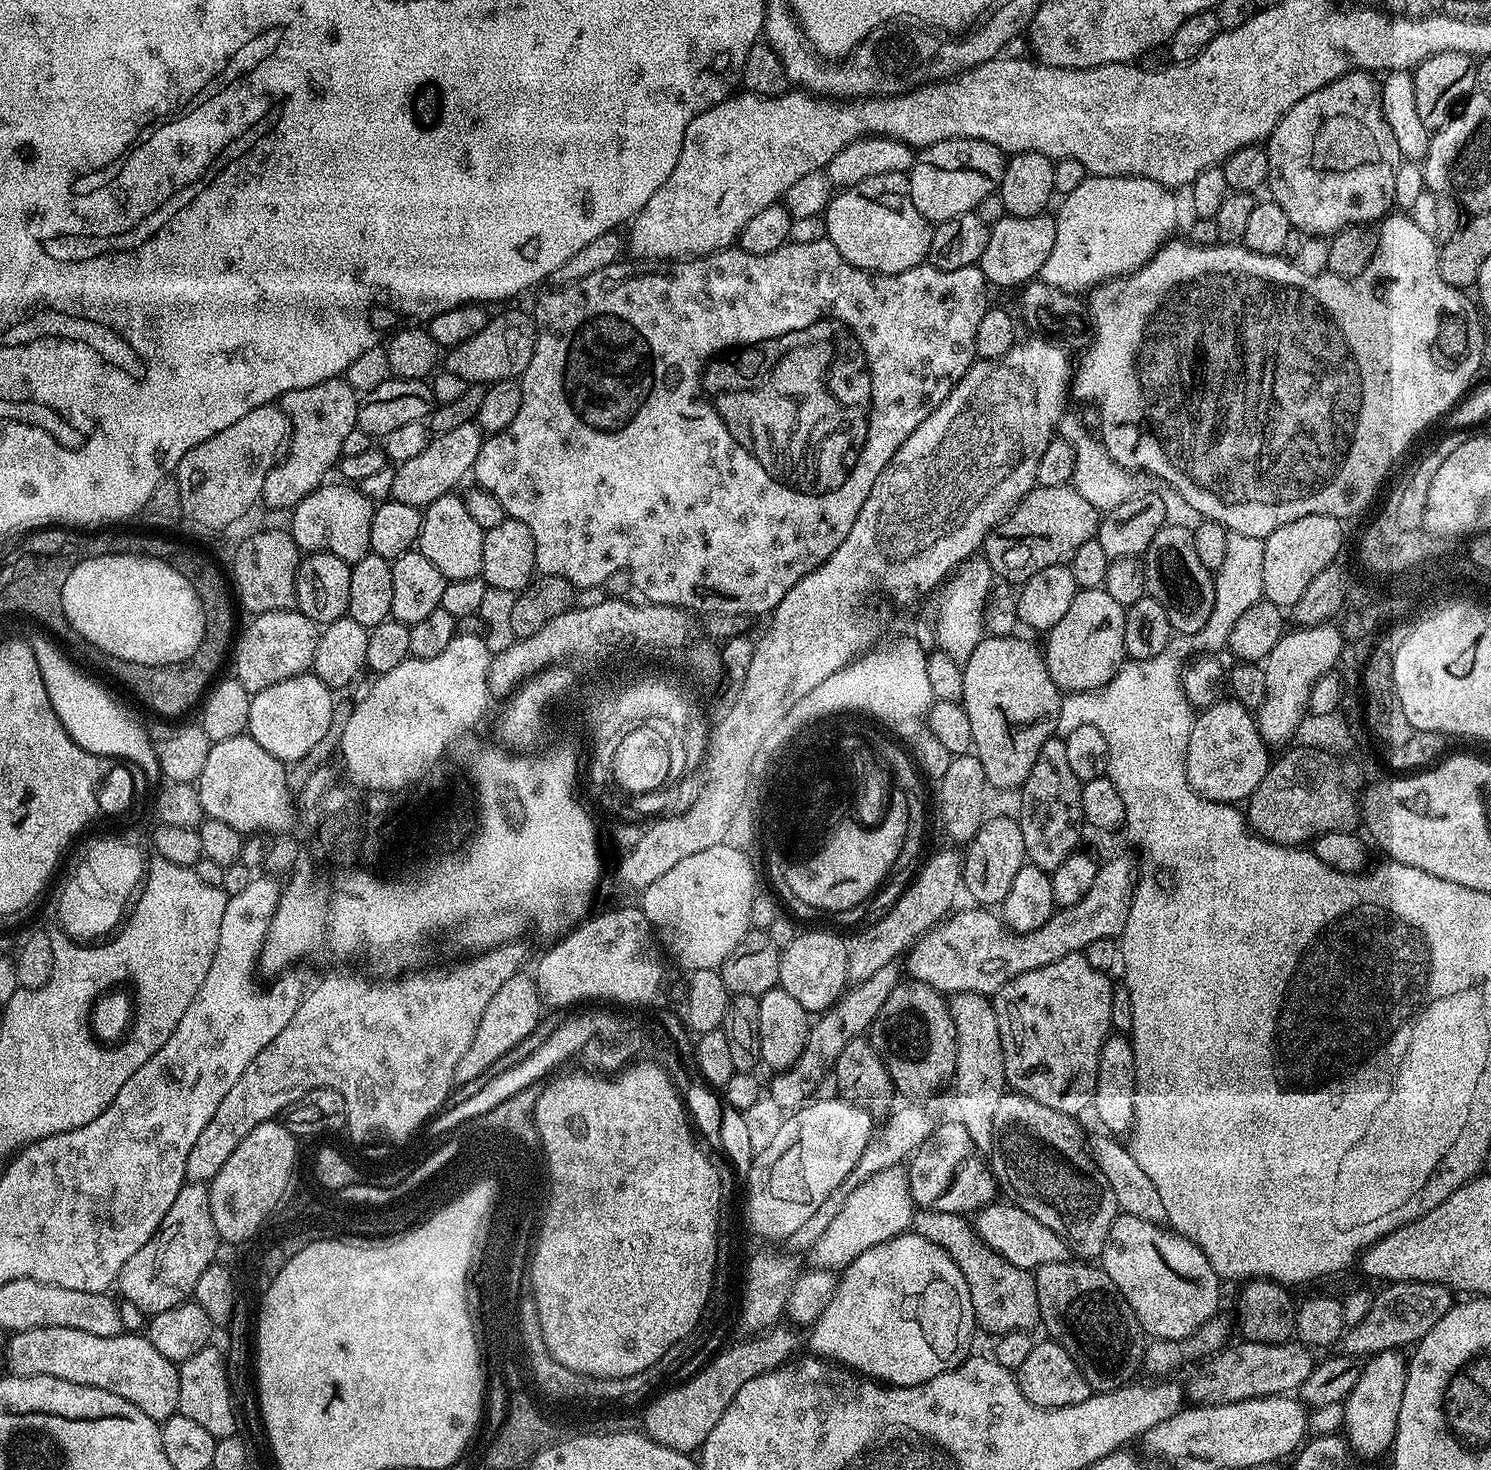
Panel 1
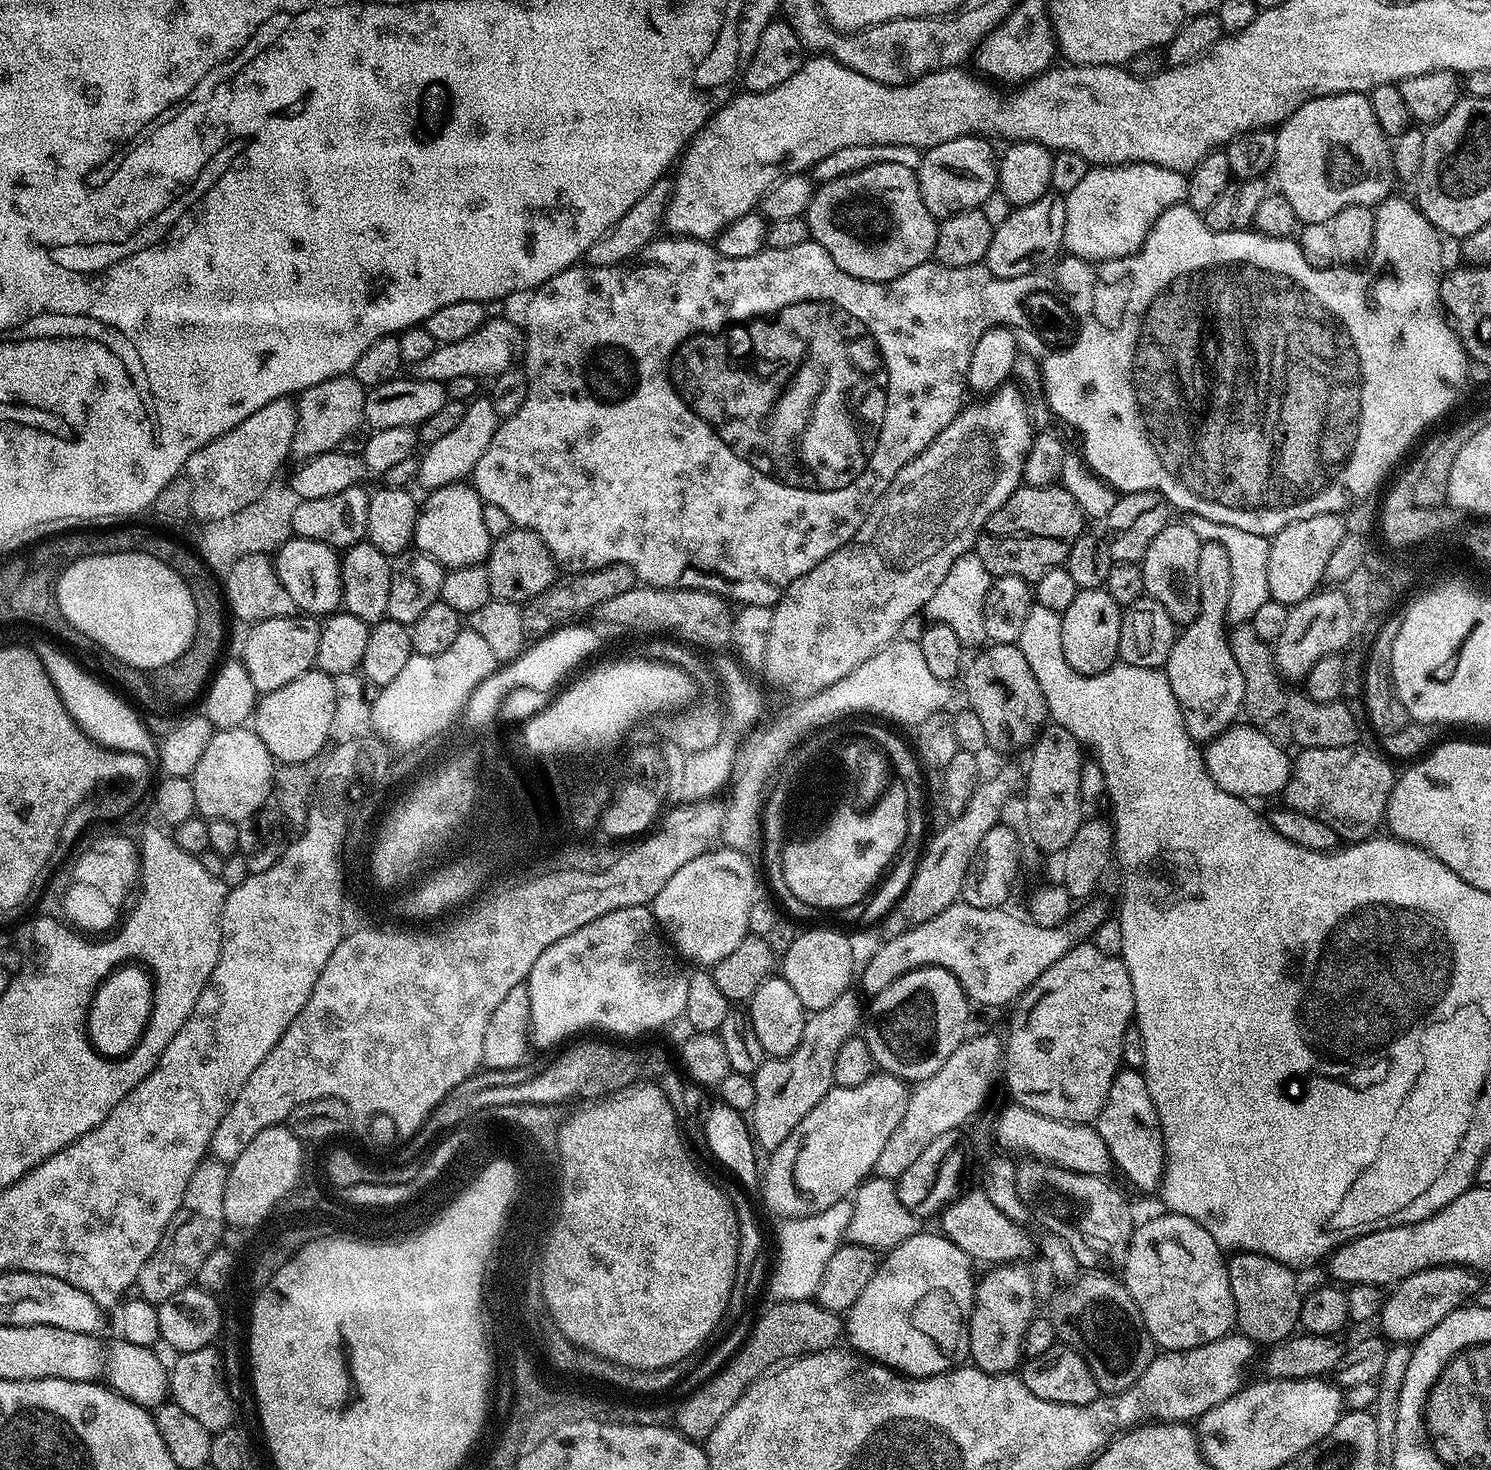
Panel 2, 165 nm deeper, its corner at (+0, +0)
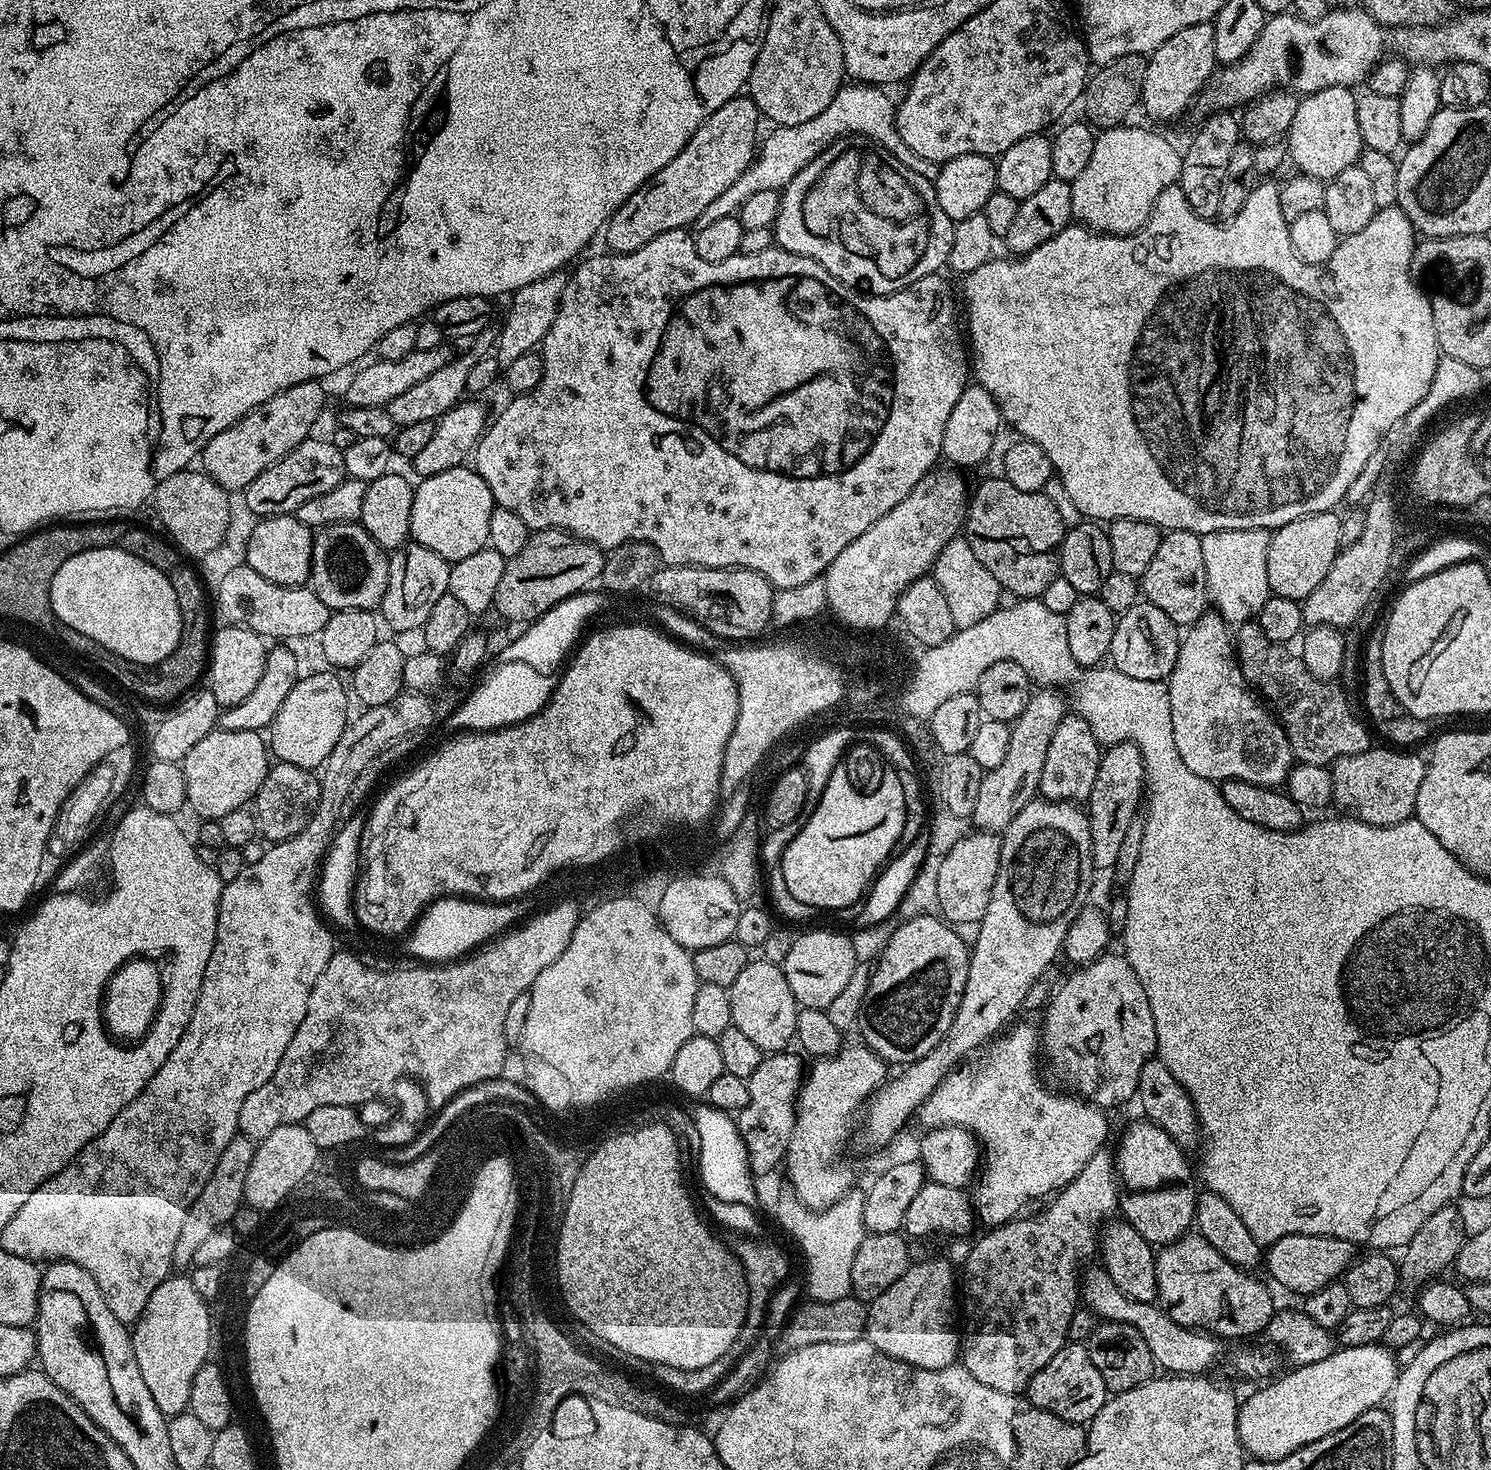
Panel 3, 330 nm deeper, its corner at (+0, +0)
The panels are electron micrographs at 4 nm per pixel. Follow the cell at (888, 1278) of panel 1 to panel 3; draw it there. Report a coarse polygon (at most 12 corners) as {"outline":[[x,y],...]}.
{"outline":[[913,1263],[868,1304],[867,1340],[926,1370],[957,1363],[958,1280]]}

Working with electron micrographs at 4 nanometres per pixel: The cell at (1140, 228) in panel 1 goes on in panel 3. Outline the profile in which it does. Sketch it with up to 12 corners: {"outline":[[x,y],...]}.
{"outline":[[1160,132],[1097,135],[1072,186],[1093,233],[1131,236],[1182,152]]}

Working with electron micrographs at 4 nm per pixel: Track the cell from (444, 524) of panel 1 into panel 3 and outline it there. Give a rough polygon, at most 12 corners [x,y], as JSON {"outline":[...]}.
{"outline":[[471,467],[415,485],[411,539],[455,562],[488,543],[494,501]]}

